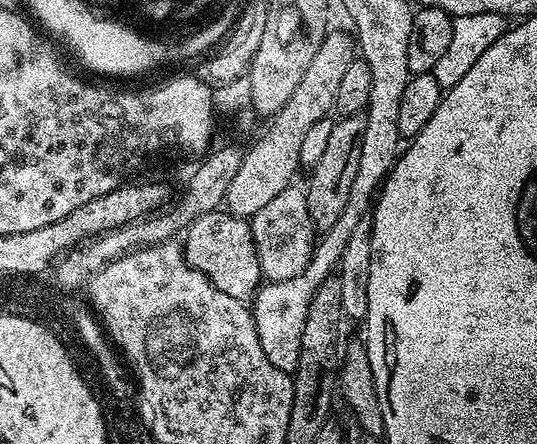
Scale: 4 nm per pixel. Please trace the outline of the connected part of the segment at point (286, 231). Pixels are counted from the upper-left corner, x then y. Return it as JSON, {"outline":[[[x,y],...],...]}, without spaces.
{"outline":[[[300,185],[289,186],[283,192],[279,192],[279,196],[275,196],[275,200],[271,200],[264,208],[259,208],[259,212],[251,219],[251,225],[255,252],[259,256],[259,268],[264,279],[270,282],[291,280],[291,276],[299,276],[303,272],[303,268],[307,268],[307,264],[313,258],[315,227],[311,220],[311,212],[307,210],[307,196]]]}

